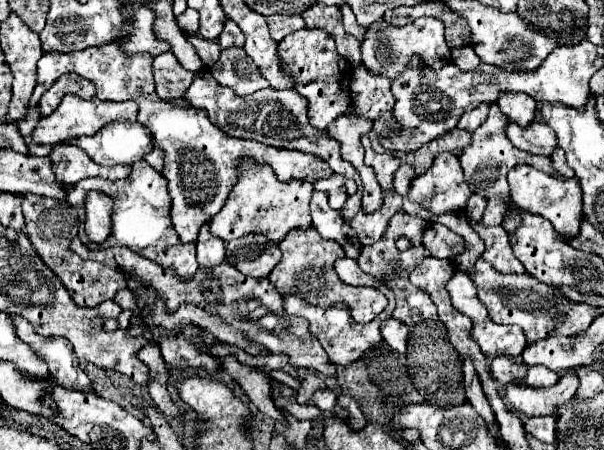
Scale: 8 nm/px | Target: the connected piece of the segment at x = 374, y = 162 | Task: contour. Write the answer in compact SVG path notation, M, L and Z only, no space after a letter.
M363 136L363 148L365 148L365 164L375 168L377 180L385 190L391 190L393 186L393 174L399 168L399 158L395 158L391 152L375 152L371 146L369 136Z

